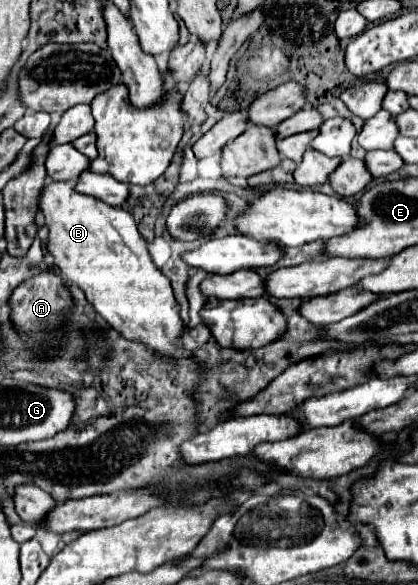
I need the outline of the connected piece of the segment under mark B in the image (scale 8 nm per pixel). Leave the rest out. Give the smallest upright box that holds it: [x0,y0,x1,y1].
[39,182,191,360]

